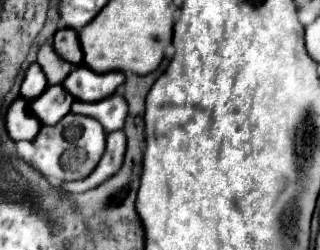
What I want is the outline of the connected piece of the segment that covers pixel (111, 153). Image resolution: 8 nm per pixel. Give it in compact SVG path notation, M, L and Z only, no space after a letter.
M112 131L108 133L108 143L106 143L106 151L98 163L98 167L80 181L70 181L70 183L62 183L62 189L68 193L86 193L94 187L98 187L100 183L104 183L108 177L112 177L114 173L118 173L122 161L124 161L124 153L126 153L126 137L124 131Z

